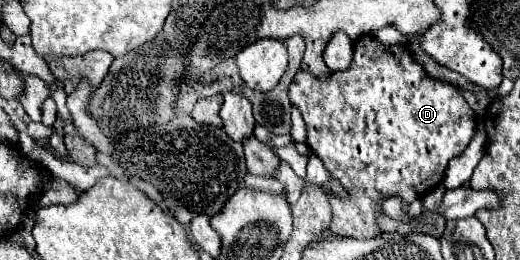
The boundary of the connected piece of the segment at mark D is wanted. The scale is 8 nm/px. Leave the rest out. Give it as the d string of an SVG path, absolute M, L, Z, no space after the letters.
M371 35L355 41L353 65L347 71L333 73L329 79L317 79L311 73L299 71L289 85L289 101L301 109L309 149L349 193L347 199L341 199L323 187L333 211L329 231L341 237L371 239L381 235L377 213L373 213L373 199L381 201L391 195L399 195L405 203L421 199L443 181L447 163L459 155L475 135L475 113L455 87L431 81L409 51L393 55L381 49L379 41Z

